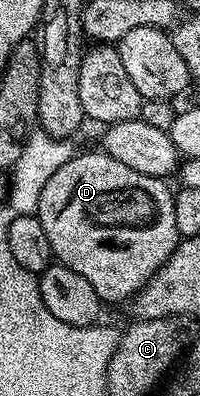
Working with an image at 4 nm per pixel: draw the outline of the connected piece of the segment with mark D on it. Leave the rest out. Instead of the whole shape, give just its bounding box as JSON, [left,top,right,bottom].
[36,152,182,303]

